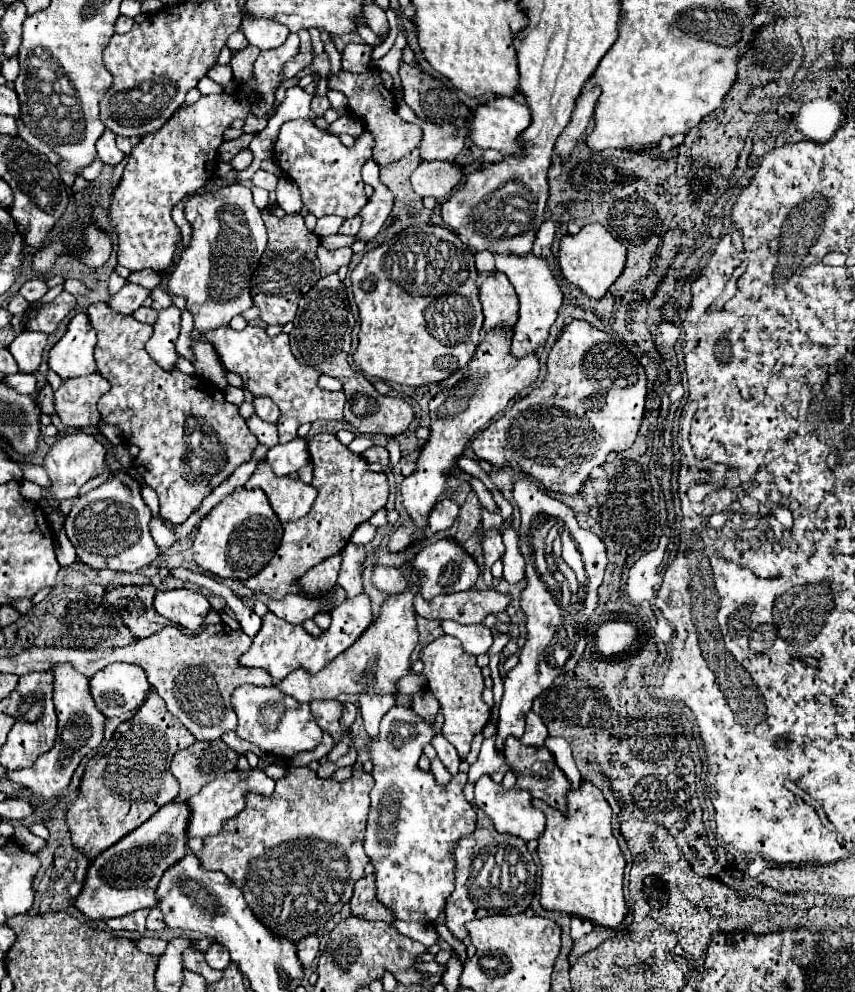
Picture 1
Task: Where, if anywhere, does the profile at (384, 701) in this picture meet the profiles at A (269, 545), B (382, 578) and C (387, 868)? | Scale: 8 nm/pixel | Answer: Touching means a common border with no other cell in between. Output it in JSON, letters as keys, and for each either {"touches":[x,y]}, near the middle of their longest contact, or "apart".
{"A":"apart","B":"apart","C":{"touches":[381,720]}}

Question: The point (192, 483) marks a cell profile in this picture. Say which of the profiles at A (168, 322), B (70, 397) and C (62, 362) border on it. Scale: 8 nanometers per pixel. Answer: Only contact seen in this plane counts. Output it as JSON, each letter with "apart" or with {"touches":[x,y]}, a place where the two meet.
{"A":{"touches":[151,356]},"B":{"touches":[103,394]},"C":{"touches":[96,339]}}

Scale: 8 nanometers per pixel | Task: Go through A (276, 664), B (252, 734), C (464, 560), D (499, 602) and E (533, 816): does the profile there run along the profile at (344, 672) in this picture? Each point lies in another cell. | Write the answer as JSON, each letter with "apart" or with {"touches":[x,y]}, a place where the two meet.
{"A":{"touches":[330,661]},"B":{"touches":[290,695]},"C":{"touches":[420,572]},"D":{"touches":[413,603]},"E":"apart"}

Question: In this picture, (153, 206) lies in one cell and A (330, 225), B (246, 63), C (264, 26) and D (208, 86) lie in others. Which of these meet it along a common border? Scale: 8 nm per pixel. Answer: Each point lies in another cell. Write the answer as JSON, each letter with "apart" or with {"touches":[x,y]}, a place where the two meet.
{"A":"apart","B":{"touches":[253,70]},"C":{"touches":[276,47]},"D":{"touches":[212,94]}}

